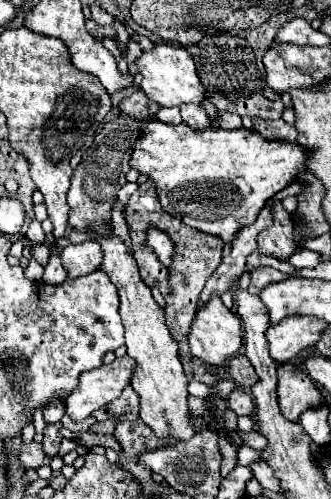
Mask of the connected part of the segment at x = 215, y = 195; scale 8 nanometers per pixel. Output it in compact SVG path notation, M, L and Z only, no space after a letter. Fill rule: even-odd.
M150 120L134 144L130 166L154 182L164 212L190 228L230 242L242 226L254 222L266 200L306 170L306 154L300 144L264 140L246 128L198 132L186 124Z

